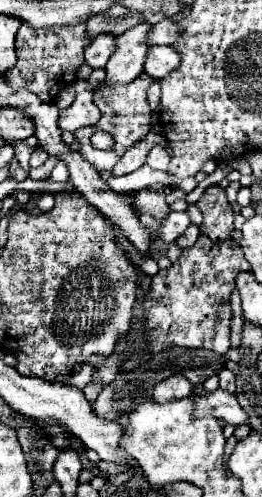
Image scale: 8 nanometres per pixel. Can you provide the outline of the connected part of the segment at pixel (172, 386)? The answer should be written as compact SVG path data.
M178 374L178 376L170 376L158 384L154 388L152 400L154 402L170 402L170 400L186 398L186 396L192 396L192 384L182 374Z

